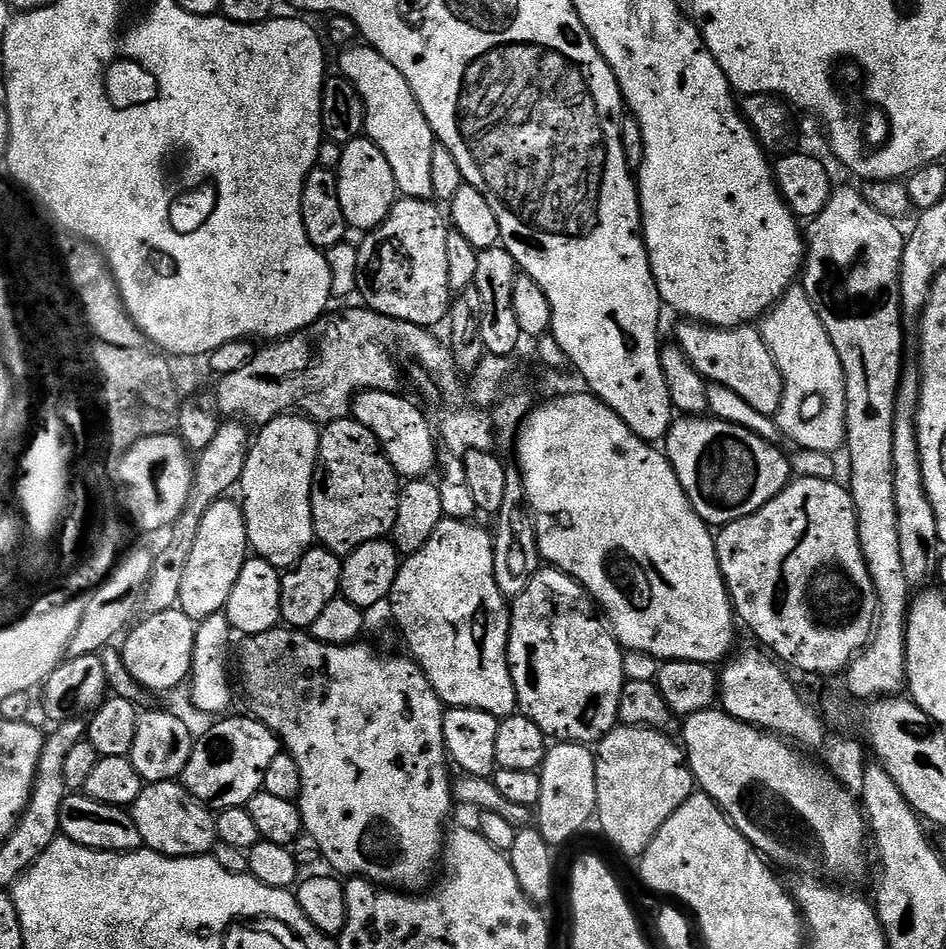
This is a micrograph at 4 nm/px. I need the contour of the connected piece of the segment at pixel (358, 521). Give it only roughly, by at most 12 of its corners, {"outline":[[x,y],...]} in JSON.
{"outline":[[356,420],[323,425],[315,539],[337,556],[383,540],[401,477]]}

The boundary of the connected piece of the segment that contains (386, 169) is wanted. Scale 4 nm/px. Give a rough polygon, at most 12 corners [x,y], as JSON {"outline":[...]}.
{"outline":[[367,138],[343,145],[338,198],[360,234],[398,199],[386,154]]}

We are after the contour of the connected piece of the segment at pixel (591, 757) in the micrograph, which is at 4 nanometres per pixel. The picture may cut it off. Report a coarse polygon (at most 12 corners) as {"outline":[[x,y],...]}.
{"outline":[[556,742],[535,823],[553,846],[596,814],[596,753]]}

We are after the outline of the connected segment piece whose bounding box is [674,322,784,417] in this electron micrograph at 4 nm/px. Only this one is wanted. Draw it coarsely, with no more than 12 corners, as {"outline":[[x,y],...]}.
{"outline":[[684,322],[674,340],[705,380],[758,414],[782,406],[782,374],[752,326]]}

